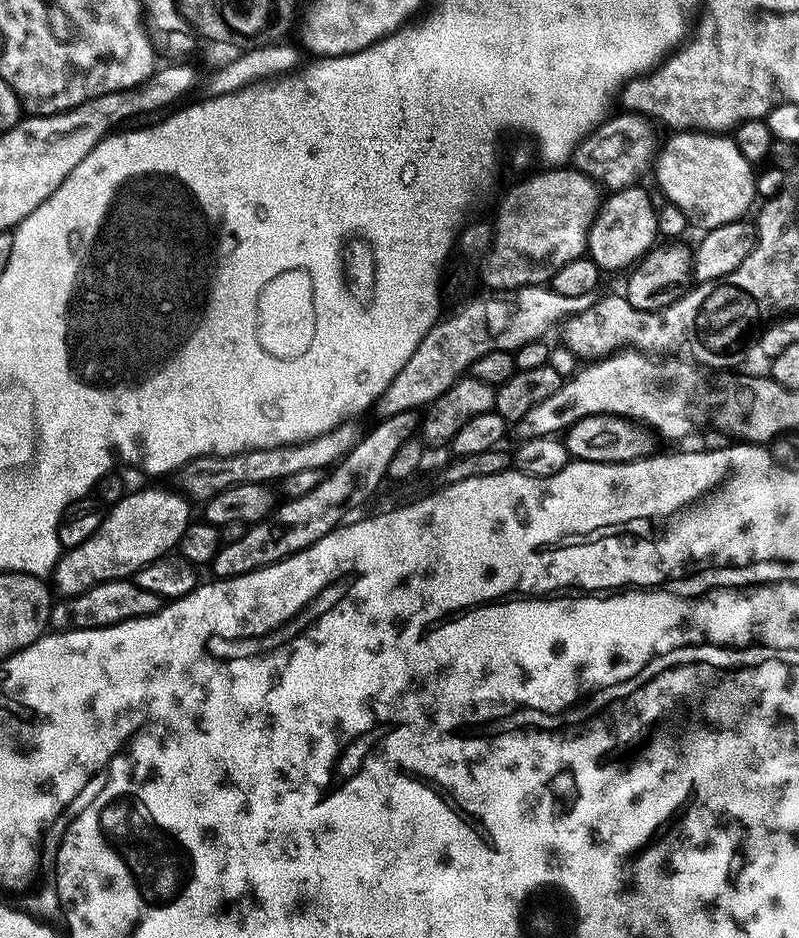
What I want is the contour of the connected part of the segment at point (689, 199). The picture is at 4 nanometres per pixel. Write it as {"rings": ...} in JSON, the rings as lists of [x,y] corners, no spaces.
{"rings":[[[680,130],[675,134],[672,134],[672,137],[669,138],[668,141],[661,143],[659,145],[658,151],[654,157],[654,172],[656,168],[656,184],[658,187],[664,191],[663,199],[667,201],[669,204],[673,204],[674,206],[678,206],[681,210],[686,214],[686,218],[693,225],[696,224],[700,227],[700,230],[707,230],[710,228],[717,228],[718,226],[726,226],[730,222],[734,222],[735,220],[745,219],[749,214],[748,207],[751,206],[752,200],[755,201],[757,199],[756,194],[756,177],[757,173],[754,170],[754,164],[748,161],[746,158],[742,156],[742,151],[738,150],[738,146],[735,144],[733,137],[728,134],[717,134],[714,132],[706,132],[703,130]]]}

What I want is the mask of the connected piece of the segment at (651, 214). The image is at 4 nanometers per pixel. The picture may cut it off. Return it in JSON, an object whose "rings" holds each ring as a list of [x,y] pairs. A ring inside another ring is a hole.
{"rings":[[[633,186],[630,188],[621,188],[613,191],[612,196],[603,201],[600,206],[600,211],[596,213],[592,225],[588,230],[588,247],[587,255],[598,267],[605,273],[616,272],[619,268],[628,270],[637,262],[644,259],[649,252],[652,251],[658,240],[658,222],[656,221],[657,205],[652,205],[652,200],[648,197],[648,192],[641,186]]]}

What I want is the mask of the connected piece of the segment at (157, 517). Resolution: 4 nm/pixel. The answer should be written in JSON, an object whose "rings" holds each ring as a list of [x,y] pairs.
{"rings":[[[144,488],[141,492],[129,491],[105,511],[102,526],[98,526],[86,542],[61,555],[54,569],[61,597],[77,596],[102,582],[135,577],[150,562],[169,555],[179,545],[186,526],[193,519],[191,506],[176,490]]]}

